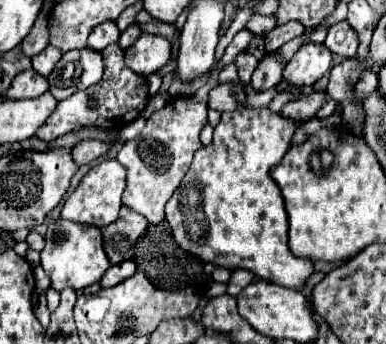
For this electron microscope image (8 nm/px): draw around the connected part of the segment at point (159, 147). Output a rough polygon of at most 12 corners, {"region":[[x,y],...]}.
{"region":[[172,98],[122,146],[122,204],[150,224],[202,148],[208,102]]}

